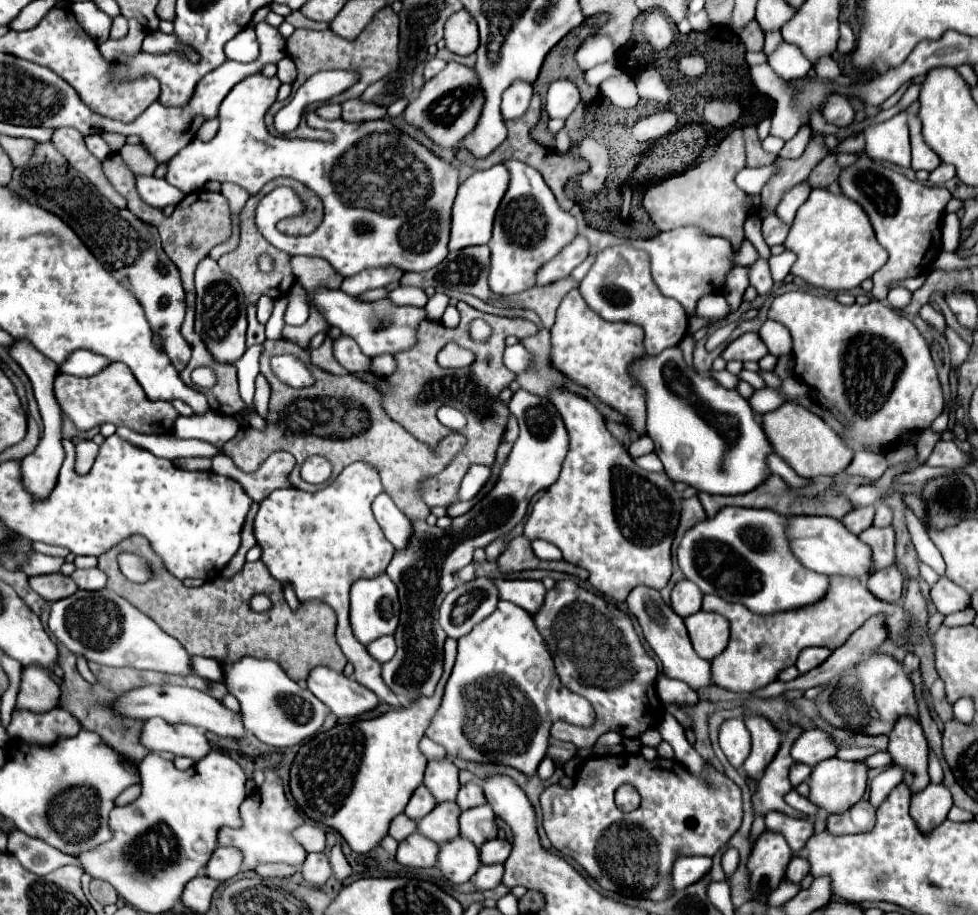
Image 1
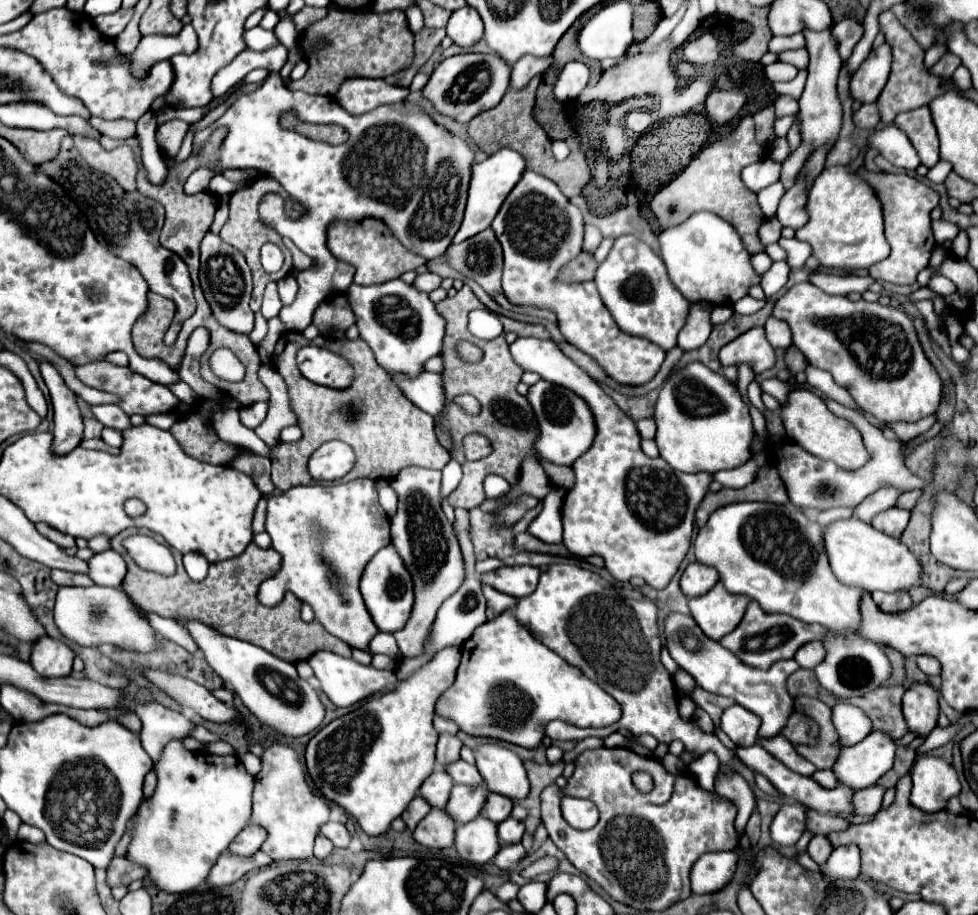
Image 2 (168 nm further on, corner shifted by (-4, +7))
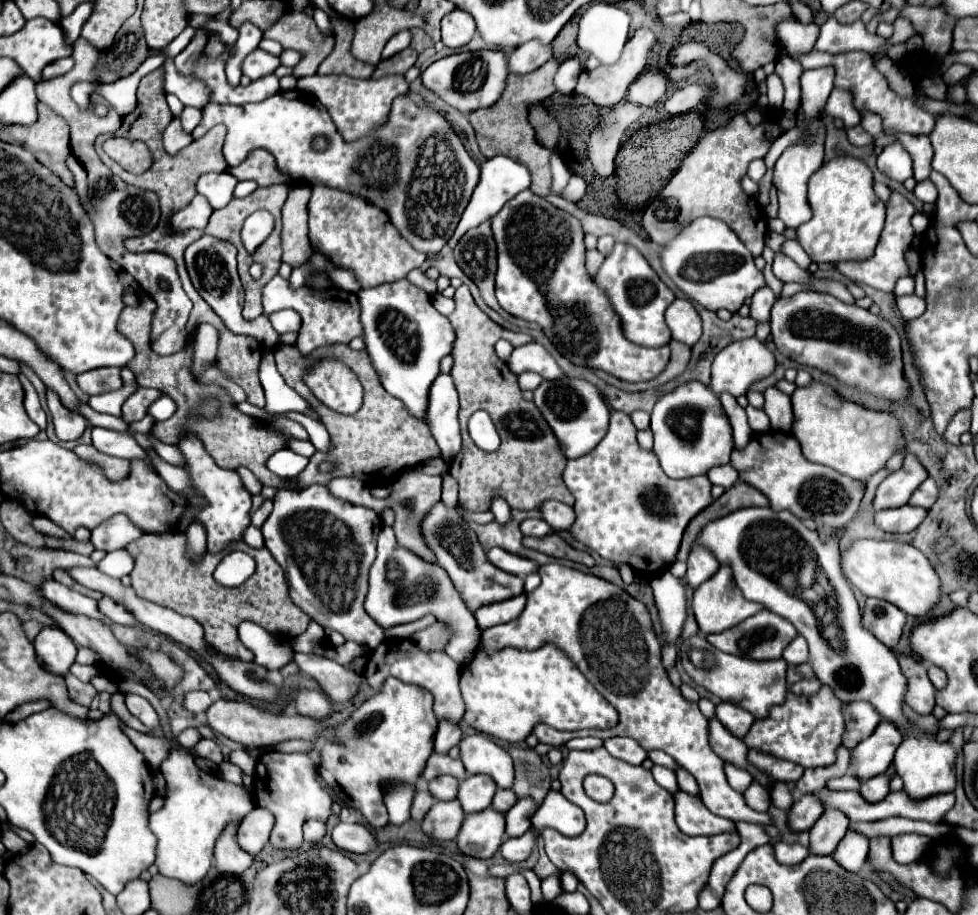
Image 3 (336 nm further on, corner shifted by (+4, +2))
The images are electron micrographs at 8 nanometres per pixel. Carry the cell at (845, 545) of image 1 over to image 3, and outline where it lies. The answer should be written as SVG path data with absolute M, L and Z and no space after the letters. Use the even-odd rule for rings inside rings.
M857 539L841 555L841 571L865 597L885 599L913 617L925 617L939 599L939 577L929 559L913 545L901 541Z

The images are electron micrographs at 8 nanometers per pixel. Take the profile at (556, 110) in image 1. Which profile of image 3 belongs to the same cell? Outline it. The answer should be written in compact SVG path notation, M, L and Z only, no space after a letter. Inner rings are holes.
M569 59L569 61L563 61L559 65L559 71L555 75L555 87L561 95L569 95L575 91L575 85L577 85L577 79L581 75L581 65L577 59Z

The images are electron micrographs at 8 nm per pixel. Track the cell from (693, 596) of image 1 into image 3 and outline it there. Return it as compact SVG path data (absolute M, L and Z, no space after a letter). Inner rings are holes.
M693 545L689 559L687 559L687 575L685 575L685 583L693 589L697 589L703 581L711 579L717 569L719 569L719 561L707 551L701 549L701 545Z

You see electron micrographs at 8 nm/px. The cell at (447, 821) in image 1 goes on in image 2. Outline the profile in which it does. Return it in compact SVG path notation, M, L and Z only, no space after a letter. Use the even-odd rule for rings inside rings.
M457 784L451 790L451 798L449 798L445 810L459 824L471 822L473 818L477 818L481 814L487 794L489 794L489 788L485 788L485 784L479 784L477 788Z

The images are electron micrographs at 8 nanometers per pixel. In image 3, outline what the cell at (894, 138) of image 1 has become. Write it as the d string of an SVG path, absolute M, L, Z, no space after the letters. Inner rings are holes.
M899 143L887 145L877 157L877 169L895 181L905 181L913 175L911 157Z

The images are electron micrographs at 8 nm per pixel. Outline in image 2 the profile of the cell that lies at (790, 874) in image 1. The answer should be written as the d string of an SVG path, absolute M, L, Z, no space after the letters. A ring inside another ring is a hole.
M827 834L813 836L811 842L809 842L809 846L807 846L807 852L809 852L811 858L821 866L821 864L825 864L825 860L829 858L829 854L833 852L833 844L829 844Z

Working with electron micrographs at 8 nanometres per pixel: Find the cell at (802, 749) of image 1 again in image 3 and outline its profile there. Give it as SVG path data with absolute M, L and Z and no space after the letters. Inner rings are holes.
M863 701L843 705L843 715L845 715L843 745L847 749L853 749L863 739L867 739L881 721L881 715L869 703Z

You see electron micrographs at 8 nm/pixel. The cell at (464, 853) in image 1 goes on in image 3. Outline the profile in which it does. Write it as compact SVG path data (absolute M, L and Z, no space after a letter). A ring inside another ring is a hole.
M487 807L481 813L465 817L455 841L463 855L489 859L497 853L499 845L503 843L503 835L505 835L505 815Z

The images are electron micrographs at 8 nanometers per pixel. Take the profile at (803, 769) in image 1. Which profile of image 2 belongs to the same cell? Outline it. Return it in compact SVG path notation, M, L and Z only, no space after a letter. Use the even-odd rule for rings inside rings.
M781 735L769 738L769 740L765 742L765 750L773 754L777 760L781 760L787 768L797 770L799 774L811 776L811 774L817 770L809 760L805 760L803 756L799 756L799 754L795 752L795 748L791 746L791 742L787 742Z

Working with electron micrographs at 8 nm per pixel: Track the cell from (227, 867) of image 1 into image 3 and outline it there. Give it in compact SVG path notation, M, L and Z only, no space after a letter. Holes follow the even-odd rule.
M253 809L239 825L237 843L249 855L257 855L269 841L269 833L273 829L273 815L267 809Z

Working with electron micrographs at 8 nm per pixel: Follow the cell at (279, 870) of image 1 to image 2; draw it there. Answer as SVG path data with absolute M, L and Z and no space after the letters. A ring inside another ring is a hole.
M223 852L217 860L217 864L211 868L211 874L207 878L207 884L213 886L227 886L237 882L241 876L255 868L263 868L271 864L271 858L263 852L257 852L253 856L233 856L231 852Z

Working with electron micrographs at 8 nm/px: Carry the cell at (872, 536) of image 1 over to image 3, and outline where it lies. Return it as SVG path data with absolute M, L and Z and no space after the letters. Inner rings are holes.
M903 505L897 509L883 509L875 513L875 525L887 533L909 533L925 519L927 509Z

